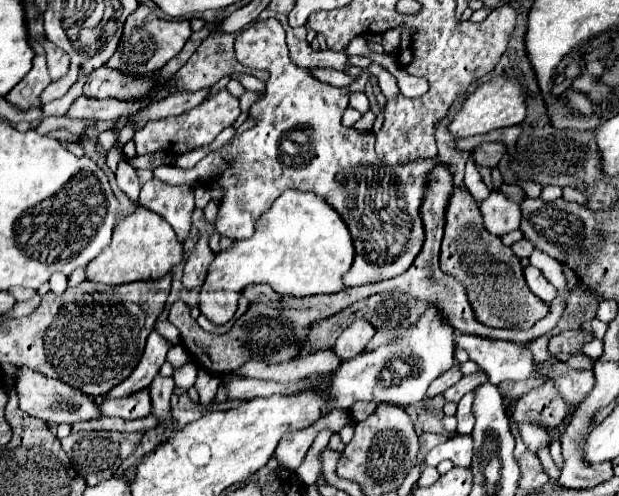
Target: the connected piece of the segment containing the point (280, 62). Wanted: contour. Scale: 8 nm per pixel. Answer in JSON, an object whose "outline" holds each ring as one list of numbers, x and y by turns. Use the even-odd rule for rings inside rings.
{"outline":[[267,18,263,22,253,22,247,30,237,34,235,38,235,56,237,60,249,68,267,68,271,72,271,78,267,80,267,94,257,100,249,114,257,118,257,124,239,134,233,136,227,144,223,144,219,150,213,150,209,156,205,156,201,162,197,162,195,168,183,170,183,168,155,168,155,178,169,182,169,184,189,184,189,182,211,183,225,190,221,204,219,204,219,216,215,220,215,230,231,240,249,238,253,234,255,216,261,216,273,200,293,188,303,192,315,192,321,200,325,200,329,206,333,206,341,220,347,224,351,236,353,236,353,248,355,248,355,260,349,272,343,276,345,288,361,286,361,284,373,284,381,280,393,278,393,274,403,274,419,254,423,242,425,242,425,230,421,224,421,200,425,196,425,188,429,184,429,174,437,166,439,156,427,158,427,160,411,160,399,166,387,166,383,160,375,154,375,134,373,132,357,132,353,128,345,128,341,122,341,116,345,108,349,106,349,88,335,88,329,84,323,84,315,80,307,70,297,68,289,60,287,44,285,44,285,30,275,18],[293,148,293,158,285,158,287,152]]}

